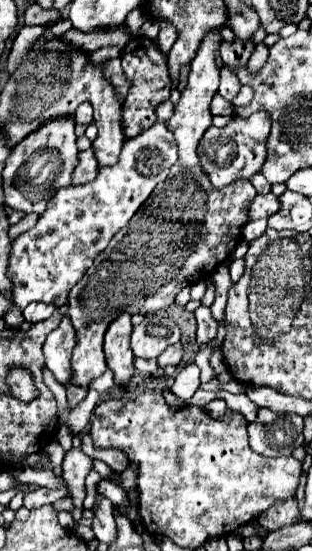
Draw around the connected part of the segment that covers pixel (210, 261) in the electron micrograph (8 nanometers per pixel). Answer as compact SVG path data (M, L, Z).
M220 29L206 35L198 55L192 59L190 75L174 107L174 115L166 123L178 143L178 161L170 167L168 179L156 187L132 223L120 231L120 241L116 235L116 241L94 259L82 281L68 295L70 321L76 329L76 347L72 353L74 385L88 387L92 379L104 373L102 341L108 325L118 315L124 311L146 315L170 307L184 287L198 283L208 273L212 275L232 255L242 239L244 225L250 221L248 211L256 197L252 183L237 179L222 189L214 188L198 159L198 143L212 121L210 101L220 85L220 69L216 65L220 43Z

